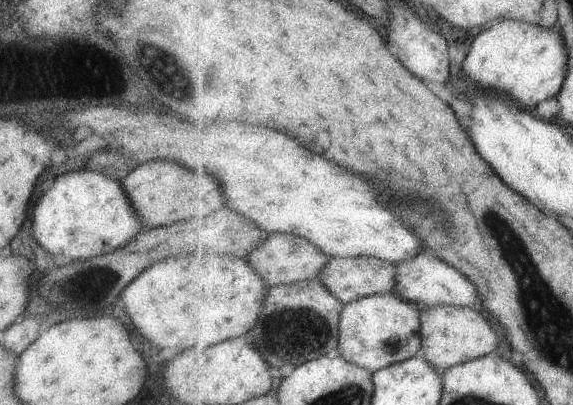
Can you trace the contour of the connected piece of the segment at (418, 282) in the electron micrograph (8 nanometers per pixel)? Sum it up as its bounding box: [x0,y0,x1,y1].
[394,249,480,308]

